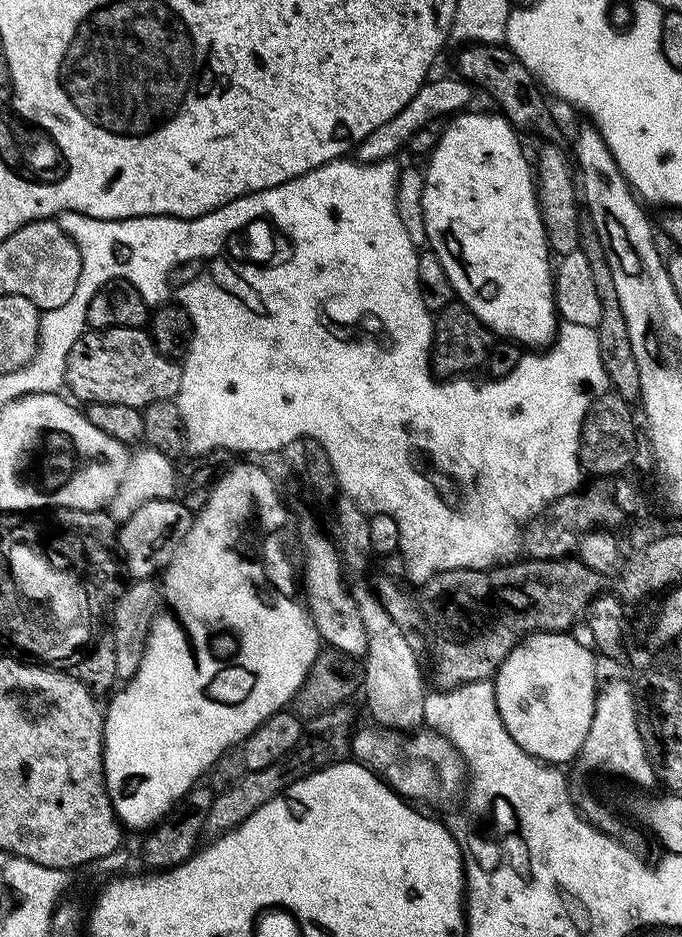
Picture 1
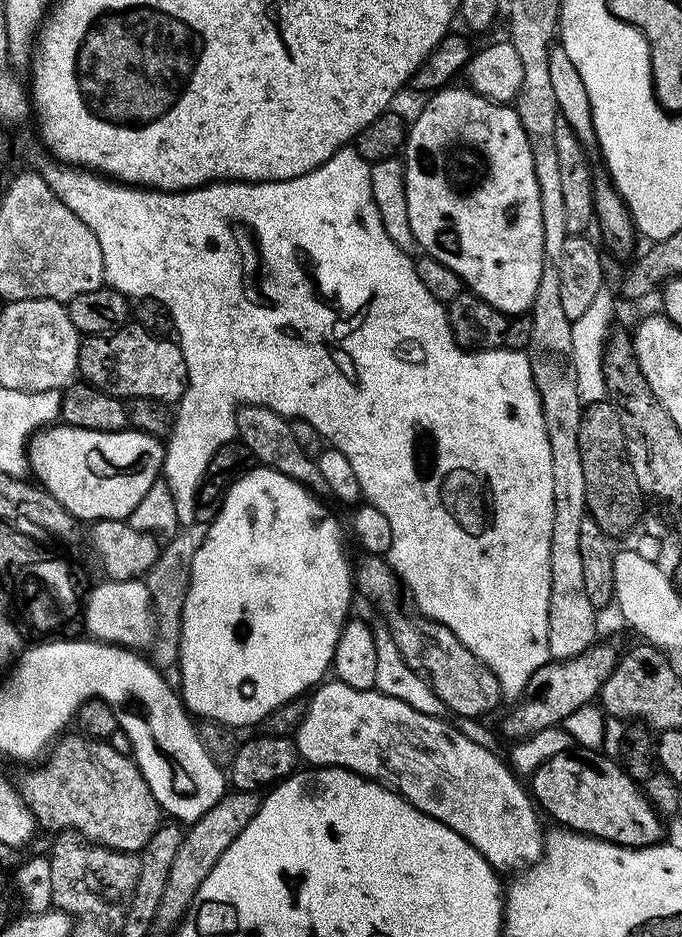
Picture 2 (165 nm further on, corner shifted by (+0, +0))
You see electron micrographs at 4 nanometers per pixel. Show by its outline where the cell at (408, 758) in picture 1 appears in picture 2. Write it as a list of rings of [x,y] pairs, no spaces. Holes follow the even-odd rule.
[[[335,678],[321,683],[311,696],[312,701],[307,701],[302,722],[294,733],[296,749],[305,765],[349,768],[367,780],[375,780],[399,792],[415,808],[466,838],[497,873],[512,874],[542,859],[546,832],[540,829],[537,805],[529,789],[519,784],[516,772],[486,745],[459,732],[454,725],[447,724],[447,719],[422,714],[401,699],[367,688],[346,686]]]

